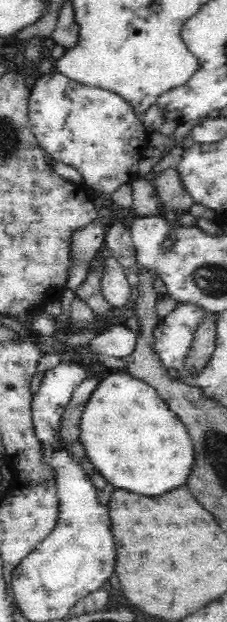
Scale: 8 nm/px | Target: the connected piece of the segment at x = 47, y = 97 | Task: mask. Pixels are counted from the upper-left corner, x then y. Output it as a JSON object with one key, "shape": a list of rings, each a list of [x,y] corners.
{"shape":[[[58,71],[40,76],[29,97],[29,126],[39,146],[52,162],[66,163],[82,174],[84,185],[100,194],[113,194],[121,185],[131,184],[139,177],[150,132],[144,127],[132,106],[120,95],[101,87],[82,85]]]}

